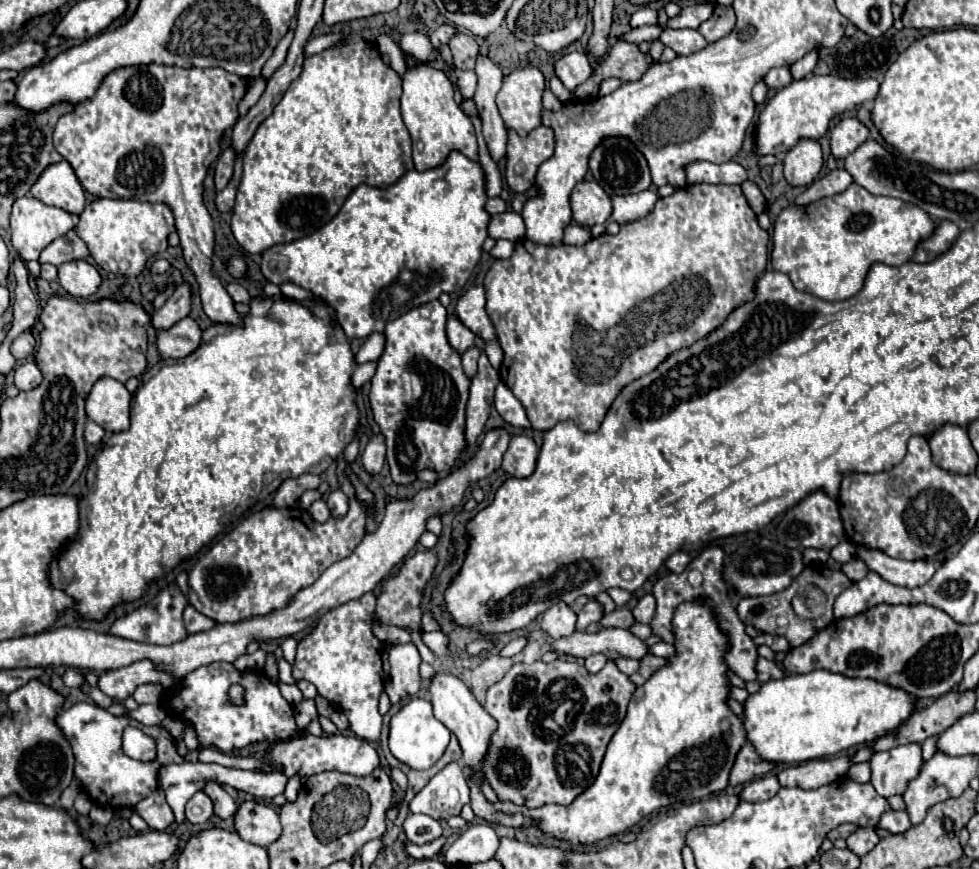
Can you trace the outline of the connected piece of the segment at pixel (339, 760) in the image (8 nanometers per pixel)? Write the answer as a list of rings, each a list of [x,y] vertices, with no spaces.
[[[302,733],[298,739],[292,739],[288,743],[274,743],[274,747],[270,749],[270,759],[276,765],[280,765],[288,777],[300,773],[302,781],[306,781],[310,775],[316,775],[322,771],[342,771],[342,773],[350,773],[356,777],[364,777],[380,767],[378,753],[366,739],[350,737],[344,733],[320,735],[320,737]]]

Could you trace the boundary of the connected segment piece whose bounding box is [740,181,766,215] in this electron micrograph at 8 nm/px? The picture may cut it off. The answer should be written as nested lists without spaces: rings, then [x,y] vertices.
[[[744,181],[744,183],[740,183],[740,187],[742,187],[744,197],[748,199],[752,211],[754,211],[756,215],[764,213],[764,209],[766,209],[766,197],[762,195],[760,187],[758,187],[754,181]]]

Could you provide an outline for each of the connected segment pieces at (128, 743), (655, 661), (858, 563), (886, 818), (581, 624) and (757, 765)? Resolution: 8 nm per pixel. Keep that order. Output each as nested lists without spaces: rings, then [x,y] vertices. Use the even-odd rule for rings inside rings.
[[[126,727],[124,729],[124,753],[132,759],[140,759],[140,761],[152,761],[156,759],[156,742],[153,738],[144,734],[136,727]]]
[[[644,655],[644,659],[640,659],[640,669],[638,669],[634,675],[630,675],[632,683],[642,685],[642,683],[644,683],[654,671],[658,671],[662,665],[666,665],[666,659],[654,657],[654,655]]]
[[[856,557],[856,559],[848,561],[848,563],[844,563],[844,565],[842,565],[842,571],[848,575],[850,581],[860,581],[860,579],[864,579],[864,575],[868,573],[868,567],[864,565],[862,559]]]
[[[886,811],[878,821],[878,829],[884,829],[888,833],[904,833],[910,827],[912,825],[906,811]]]
[[[588,601],[586,607],[578,613],[578,623],[576,623],[576,631],[584,631],[590,623],[596,623],[600,621],[602,617],[602,605],[596,603],[596,601]]]
[[[746,743],[738,757],[736,763],[730,771],[730,785],[742,785],[748,783],[756,777],[762,777],[774,769],[774,763],[768,763],[766,759],[760,759],[758,751],[752,747],[752,743]]]

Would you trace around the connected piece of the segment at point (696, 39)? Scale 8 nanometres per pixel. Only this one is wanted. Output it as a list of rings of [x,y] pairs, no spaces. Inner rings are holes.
[[[664,29],[660,41],[666,47],[672,47],[678,55],[690,55],[702,51],[708,45],[708,41],[698,31],[692,29]]]

